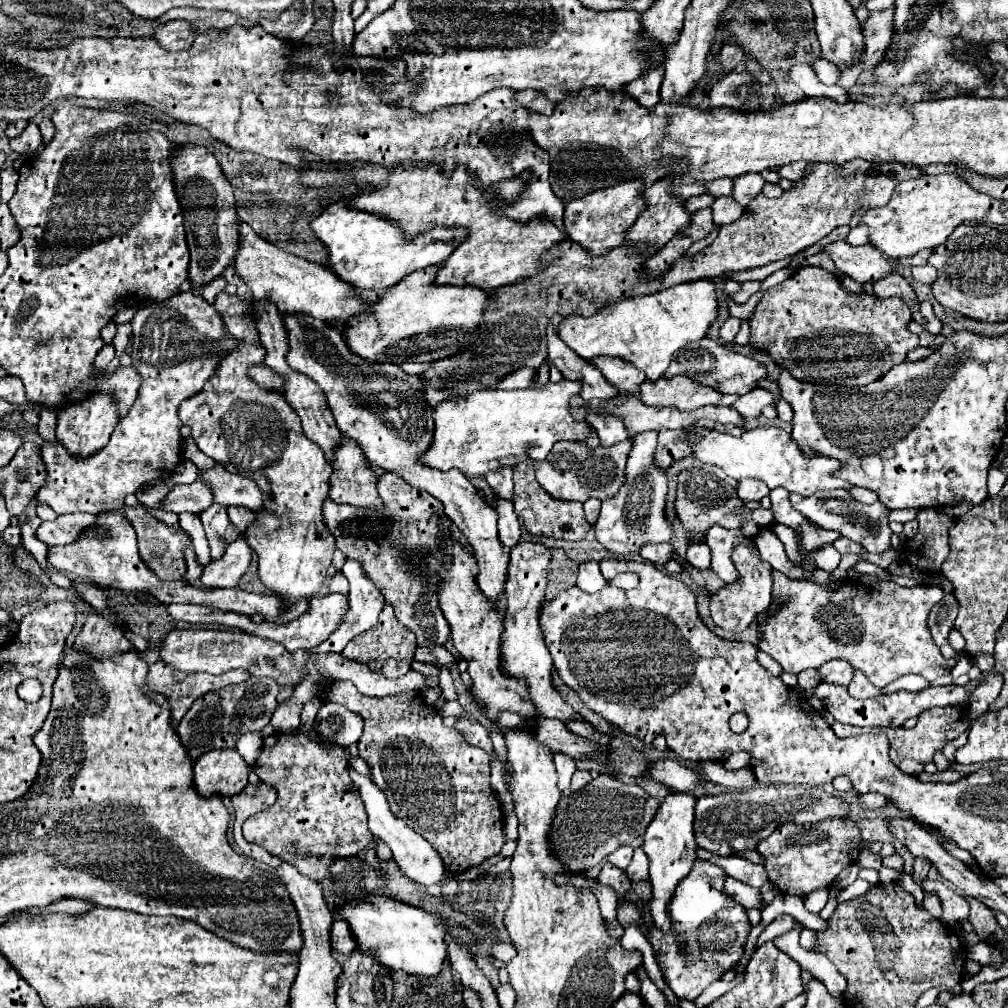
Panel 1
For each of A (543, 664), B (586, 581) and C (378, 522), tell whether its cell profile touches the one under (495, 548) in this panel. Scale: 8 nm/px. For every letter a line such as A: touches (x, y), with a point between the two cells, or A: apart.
A: touches (506, 570)
B: apart
C: touches (421, 490)

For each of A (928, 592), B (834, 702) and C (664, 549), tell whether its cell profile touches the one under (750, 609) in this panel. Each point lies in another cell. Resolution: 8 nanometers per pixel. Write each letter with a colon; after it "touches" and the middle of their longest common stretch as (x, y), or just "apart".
A: touches (772, 584)
B: apart
C: apart

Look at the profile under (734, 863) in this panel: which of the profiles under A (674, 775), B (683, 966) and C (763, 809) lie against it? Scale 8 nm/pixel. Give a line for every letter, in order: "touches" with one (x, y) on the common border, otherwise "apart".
A: apart
B: touches (714, 864)
C: touches (714, 853)

